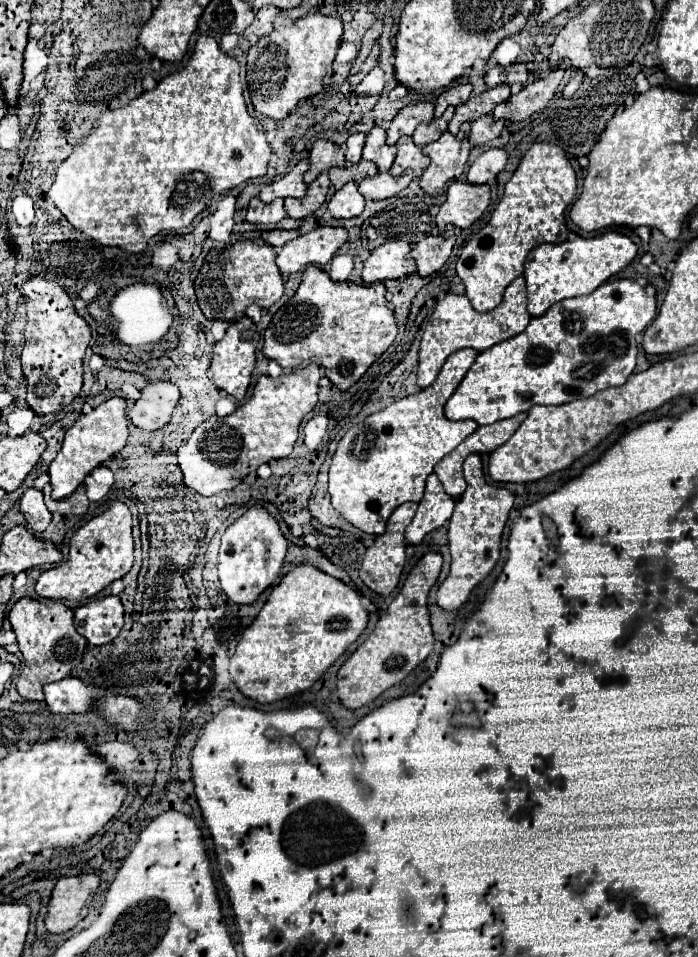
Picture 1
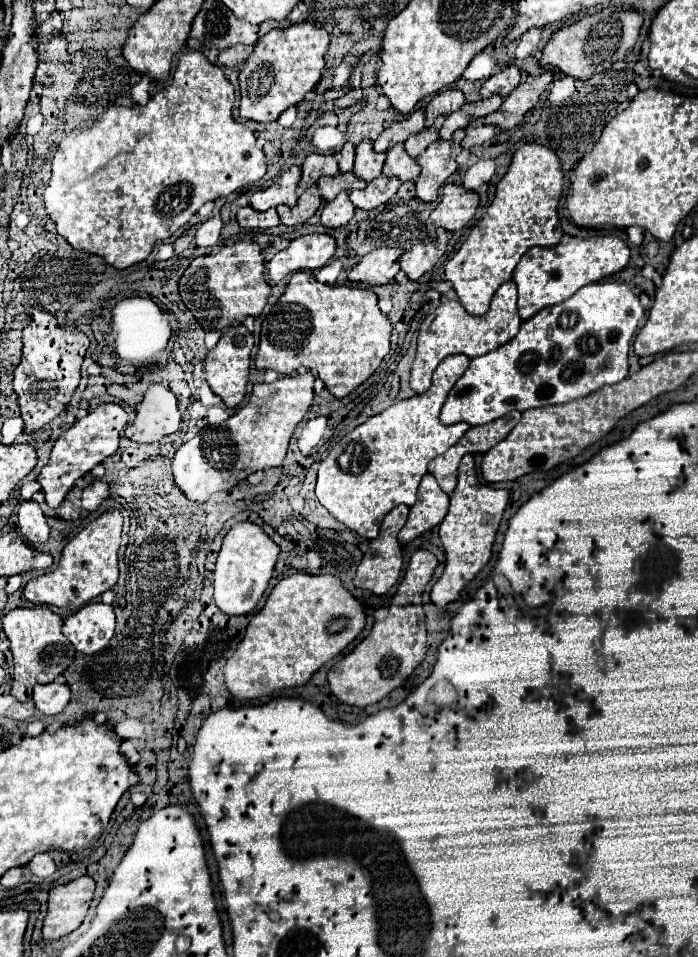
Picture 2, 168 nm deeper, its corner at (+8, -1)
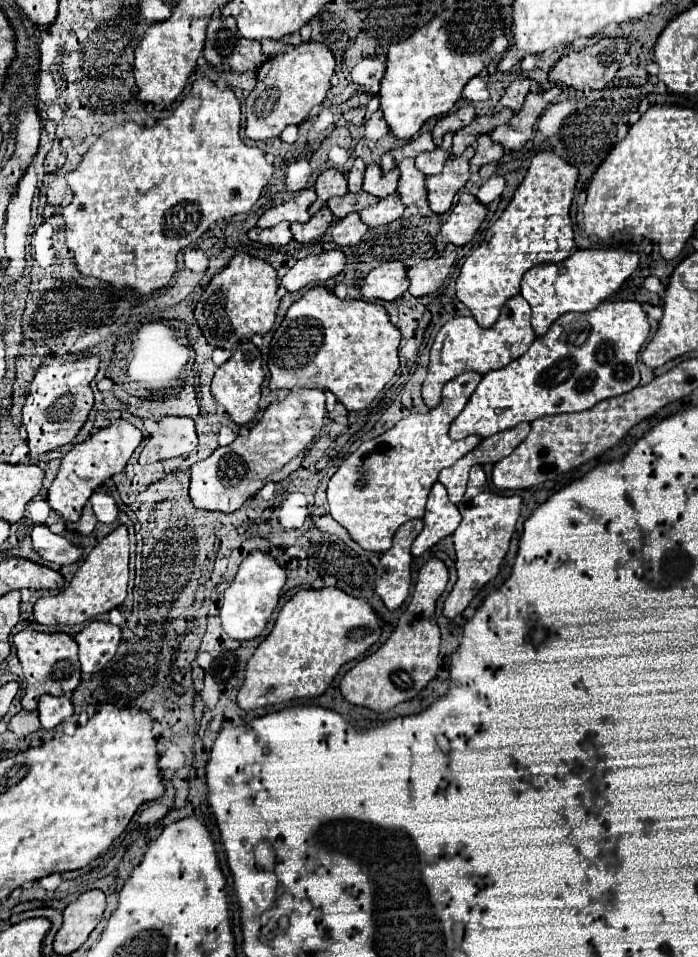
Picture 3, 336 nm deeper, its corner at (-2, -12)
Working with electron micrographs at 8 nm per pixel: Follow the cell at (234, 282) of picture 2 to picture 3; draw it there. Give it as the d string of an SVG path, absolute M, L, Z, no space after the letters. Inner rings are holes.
M236 252L230 264L212 278L210 286L196 304L194 316L208 344L232 350L236 344L246 342L256 334L266 334L276 320L276 310L280 304L276 292L276 270L260 258L252 258L246 252Z

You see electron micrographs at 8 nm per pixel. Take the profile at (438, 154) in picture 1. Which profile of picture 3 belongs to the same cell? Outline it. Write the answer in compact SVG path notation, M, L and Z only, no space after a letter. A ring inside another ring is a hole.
M466 148L462 156L450 156L446 166L440 174L426 178L428 202L436 214L444 214L452 202L456 192L468 182L470 178L470 158L474 156L474 148Z

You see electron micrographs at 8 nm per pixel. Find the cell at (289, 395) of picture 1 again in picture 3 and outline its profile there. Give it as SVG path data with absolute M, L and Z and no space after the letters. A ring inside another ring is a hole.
M292 390L284 400L272 402L246 436L236 436L230 446L216 448L210 458L192 466L190 498L196 508L234 512L266 482L280 482L300 468L304 450L318 438L326 416L322 390Z

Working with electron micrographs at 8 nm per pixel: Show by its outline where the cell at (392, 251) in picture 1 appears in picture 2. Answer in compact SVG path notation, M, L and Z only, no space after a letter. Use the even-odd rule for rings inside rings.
M378 247L360 259L360 263L350 271L348 279L360 285L384 285L390 283L400 271L402 249Z

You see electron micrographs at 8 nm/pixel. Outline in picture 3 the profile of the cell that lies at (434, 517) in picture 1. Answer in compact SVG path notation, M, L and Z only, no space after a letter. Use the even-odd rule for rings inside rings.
M436 482L432 486L430 496L428 496L426 516L424 516L424 530L412 542L412 554L420 556L430 546L440 542L442 538L450 536L458 528L458 524L460 524L458 508L448 500L446 488L440 482Z

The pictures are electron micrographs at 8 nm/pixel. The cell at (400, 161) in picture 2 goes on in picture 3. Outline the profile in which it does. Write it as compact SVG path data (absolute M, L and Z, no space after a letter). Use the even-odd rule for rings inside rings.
M406 158L398 164L400 168L400 180L398 180L398 194L402 198L404 206L412 206L418 200L426 198L424 180L426 176L414 166L412 158Z

